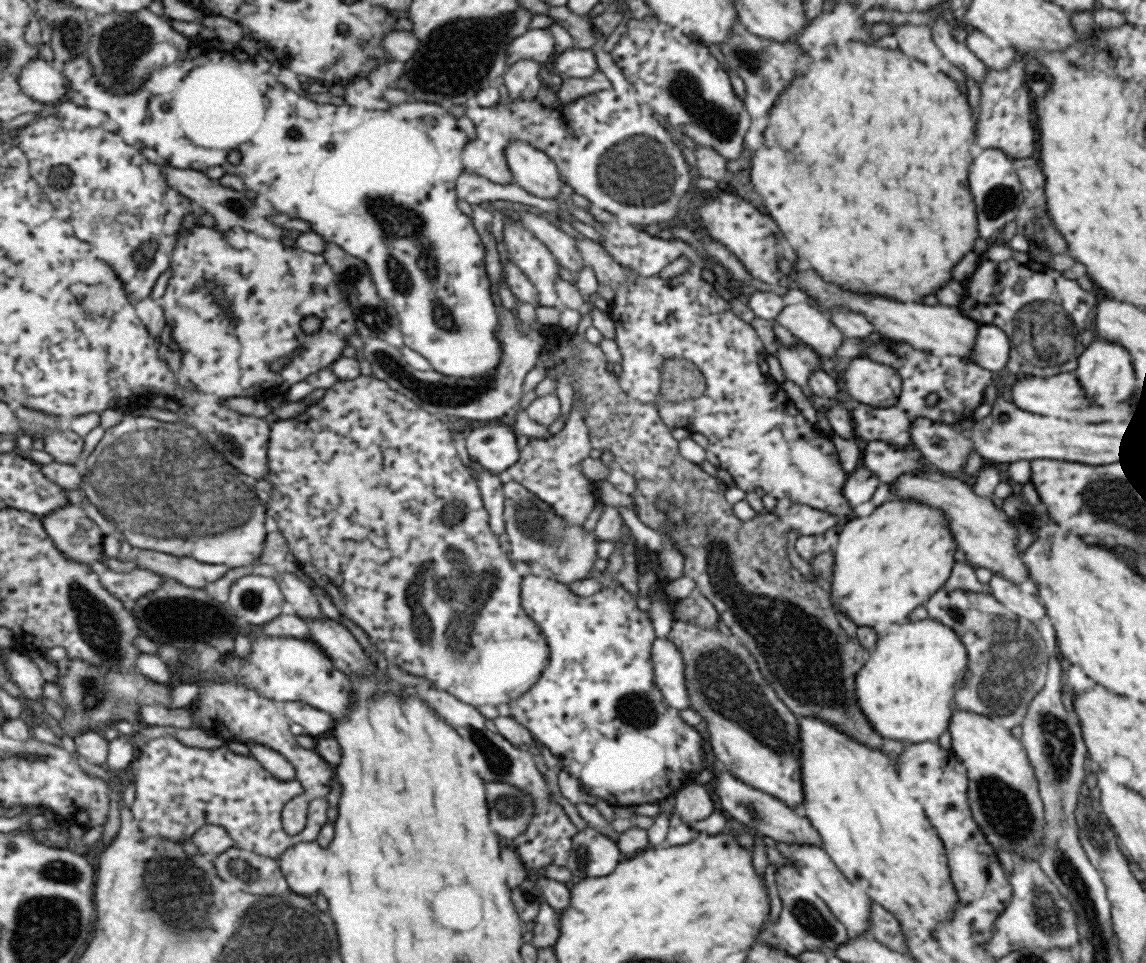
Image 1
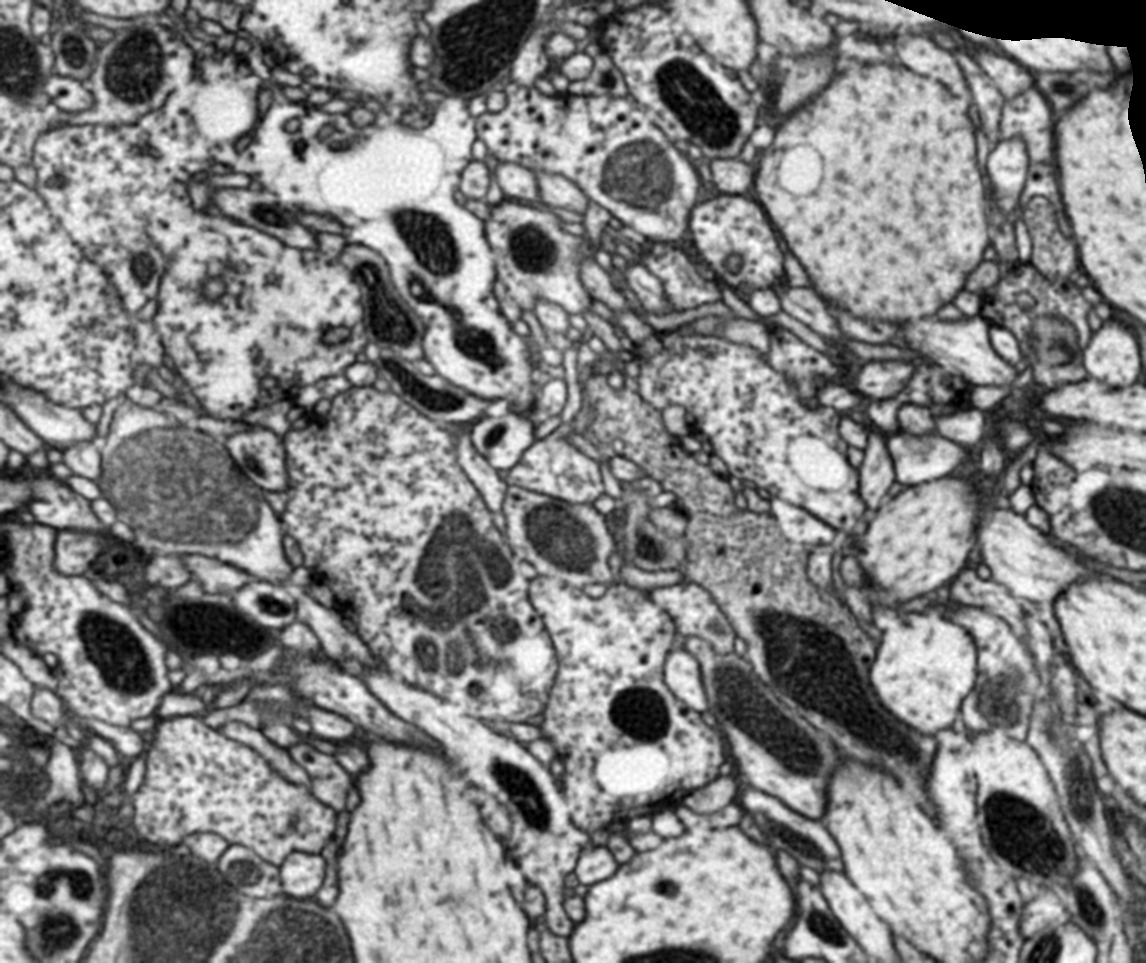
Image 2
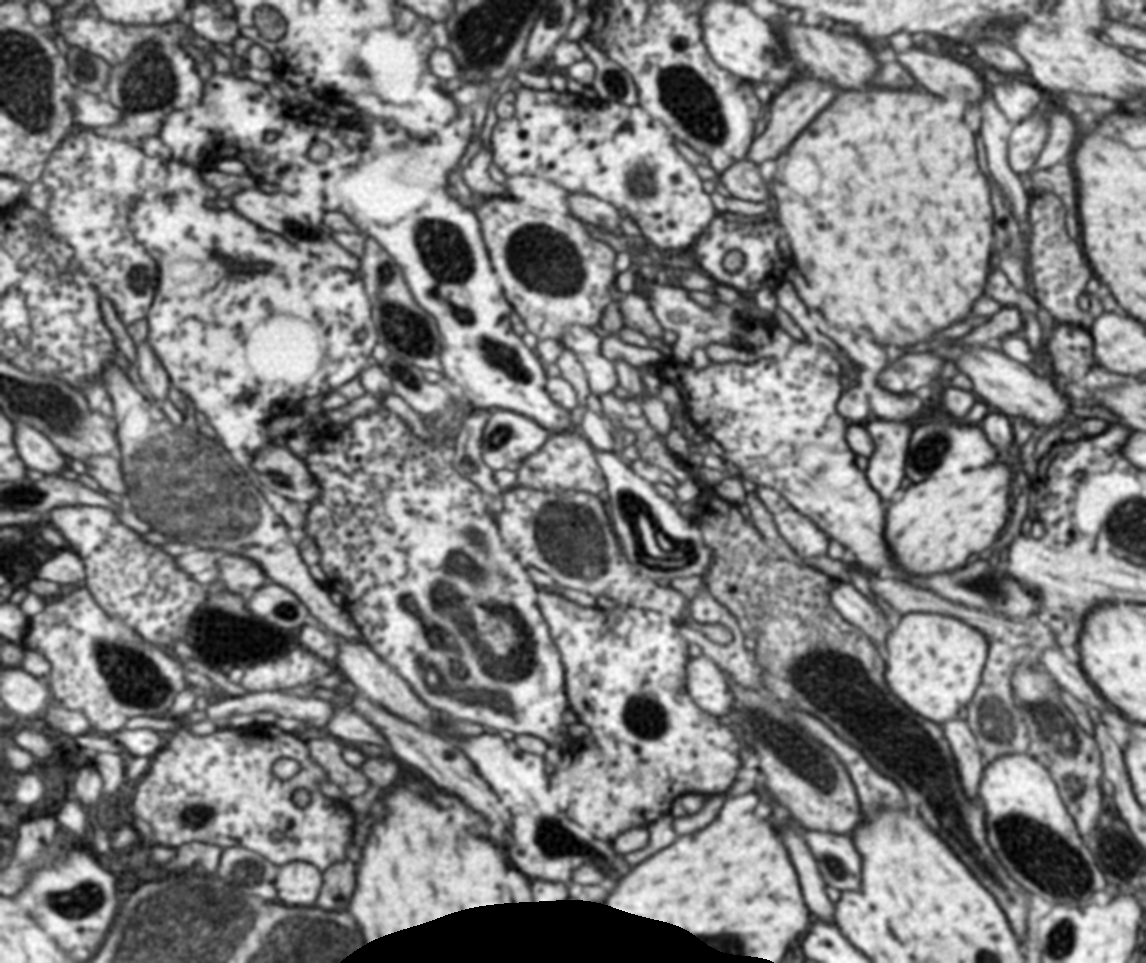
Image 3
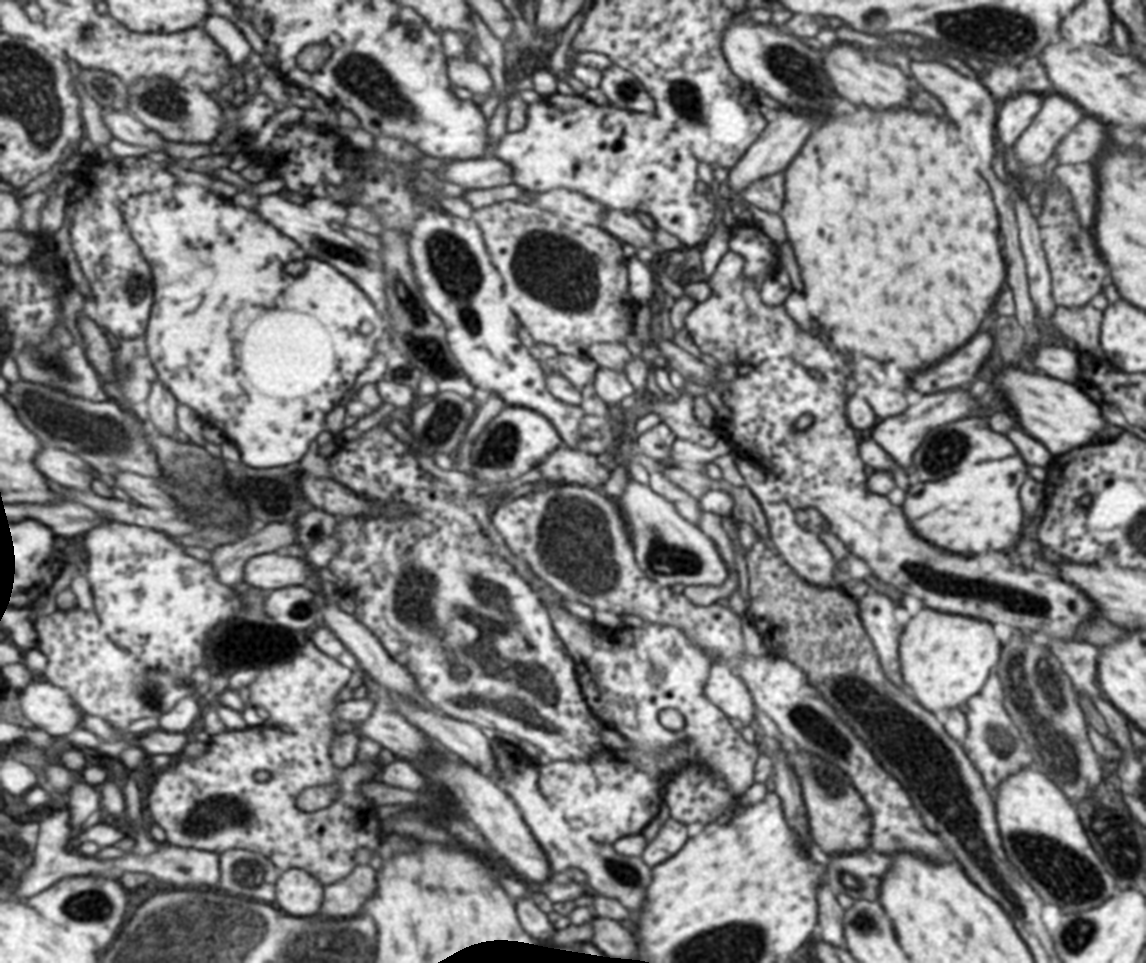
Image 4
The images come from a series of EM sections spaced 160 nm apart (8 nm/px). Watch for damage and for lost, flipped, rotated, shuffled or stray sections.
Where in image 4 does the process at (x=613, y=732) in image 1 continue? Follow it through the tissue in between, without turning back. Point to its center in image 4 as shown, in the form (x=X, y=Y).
(x=627, y=675)

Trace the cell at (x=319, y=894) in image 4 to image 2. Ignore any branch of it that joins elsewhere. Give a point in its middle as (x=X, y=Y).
(x=303, y=873)

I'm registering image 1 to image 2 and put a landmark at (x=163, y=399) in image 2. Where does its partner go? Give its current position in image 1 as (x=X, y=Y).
(x=163, y=399)

